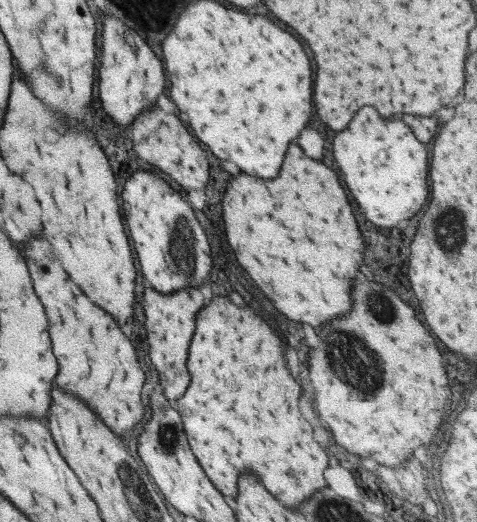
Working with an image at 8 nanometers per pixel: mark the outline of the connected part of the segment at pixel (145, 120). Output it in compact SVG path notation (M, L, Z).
M155 107L153 111L148 109L133 121L131 133L133 133L131 135L133 149L139 155L139 159L167 173L177 185L181 185L181 189L191 191L191 189L203 189L207 185L211 167L205 157L205 151L199 147L199 143L191 137L191 133L175 115L165 113L159 107Z

